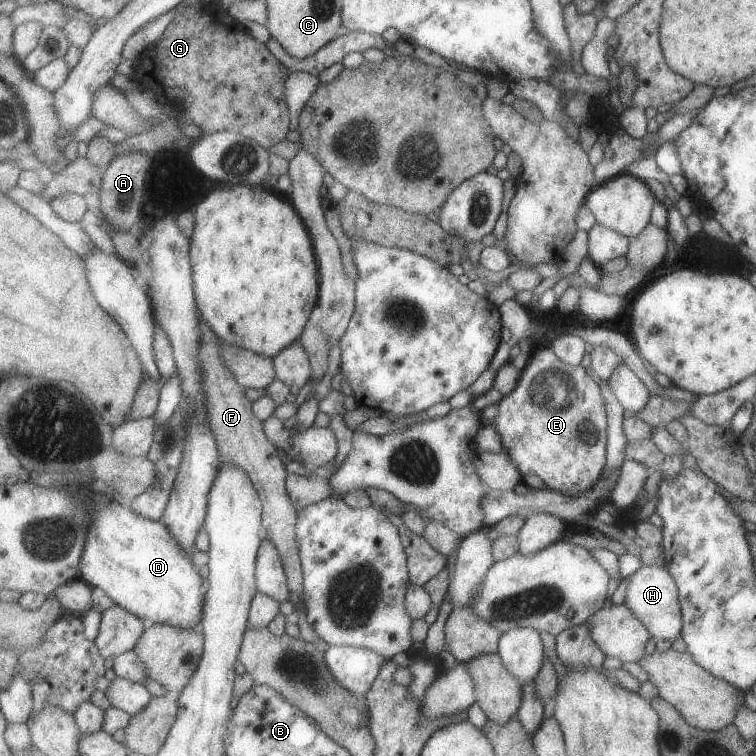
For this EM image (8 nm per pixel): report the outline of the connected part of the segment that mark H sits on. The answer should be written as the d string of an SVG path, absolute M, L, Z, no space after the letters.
M642 564L641 568L635 570L631 576L625 576L623 582L627 586L623 604L645 626L652 641L669 640L669 642L673 642L680 636L681 617L678 592L675 582L664 567Z

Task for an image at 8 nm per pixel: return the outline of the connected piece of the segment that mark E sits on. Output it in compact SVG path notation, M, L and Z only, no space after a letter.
M541 348L530 354L515 388L498 402L498 415L492 423L515 468L524 474L535 474L551 490L577 496L589 490L599 480L605 466L606 410L599 385L586 374L581 365L570 365L559 360L551 348Z

